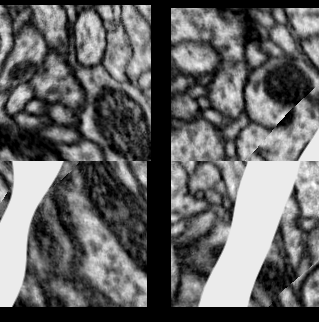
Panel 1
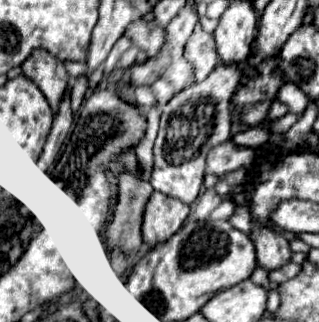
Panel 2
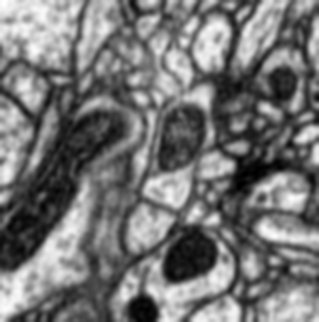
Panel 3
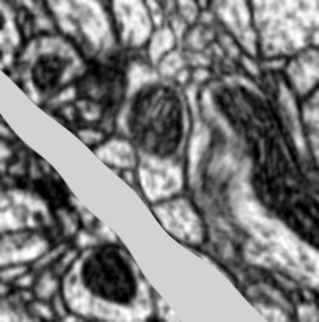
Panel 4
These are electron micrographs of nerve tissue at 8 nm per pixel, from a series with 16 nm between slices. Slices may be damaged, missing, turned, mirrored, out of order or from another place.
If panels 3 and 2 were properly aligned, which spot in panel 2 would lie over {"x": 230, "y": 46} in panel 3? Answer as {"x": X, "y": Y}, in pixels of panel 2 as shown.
{"x": 252, "y": 31}

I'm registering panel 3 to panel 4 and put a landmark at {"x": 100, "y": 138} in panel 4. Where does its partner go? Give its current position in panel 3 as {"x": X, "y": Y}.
{"x": 229, "y": 149}

